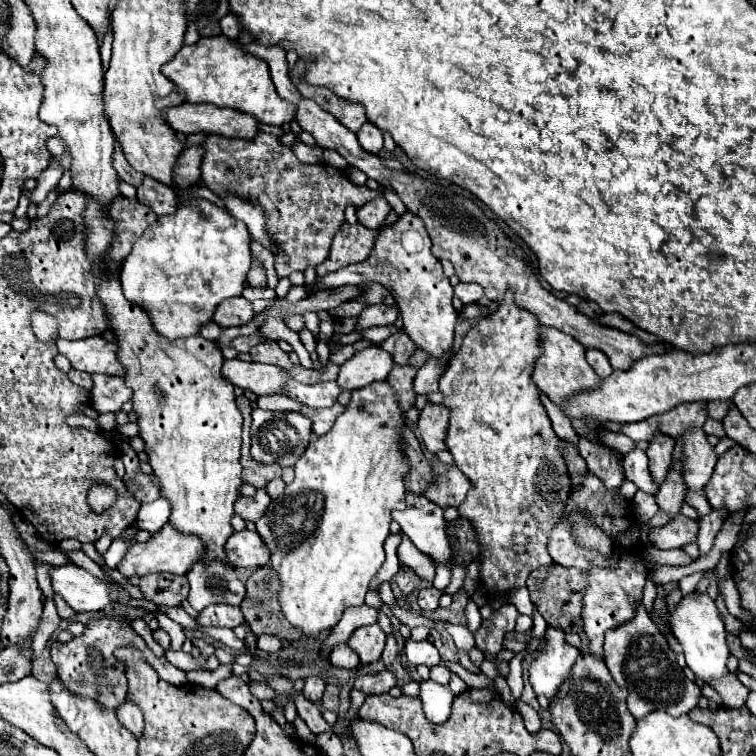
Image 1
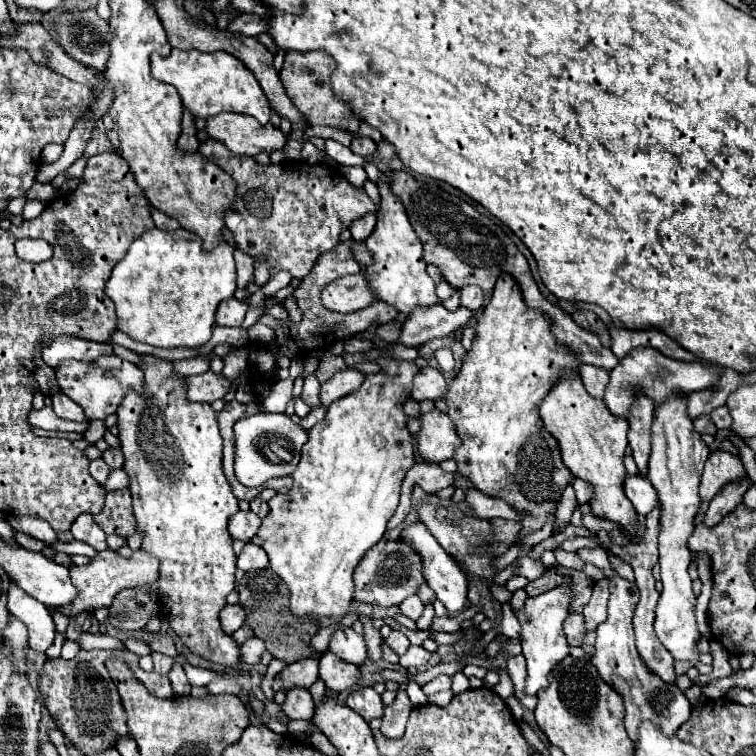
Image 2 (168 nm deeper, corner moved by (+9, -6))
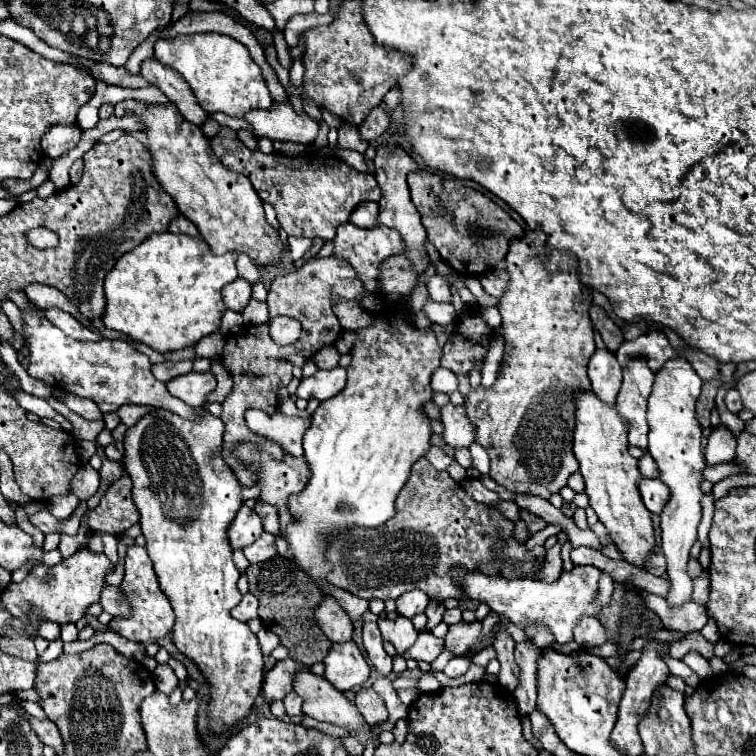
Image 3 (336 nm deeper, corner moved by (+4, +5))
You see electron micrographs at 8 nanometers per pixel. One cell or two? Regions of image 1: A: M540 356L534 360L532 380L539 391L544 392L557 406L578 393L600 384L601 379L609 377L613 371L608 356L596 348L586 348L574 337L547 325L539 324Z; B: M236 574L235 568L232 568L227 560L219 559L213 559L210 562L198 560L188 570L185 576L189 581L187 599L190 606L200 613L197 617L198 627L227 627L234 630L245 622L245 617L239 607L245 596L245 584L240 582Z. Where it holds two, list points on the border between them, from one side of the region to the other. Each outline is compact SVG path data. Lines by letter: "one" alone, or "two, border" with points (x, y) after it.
A: two, border (587, 348), (585, 353), (587, 363), (601, 378)
B: two, border (238, 606), (213, 603), (208, 604), (199, 612)

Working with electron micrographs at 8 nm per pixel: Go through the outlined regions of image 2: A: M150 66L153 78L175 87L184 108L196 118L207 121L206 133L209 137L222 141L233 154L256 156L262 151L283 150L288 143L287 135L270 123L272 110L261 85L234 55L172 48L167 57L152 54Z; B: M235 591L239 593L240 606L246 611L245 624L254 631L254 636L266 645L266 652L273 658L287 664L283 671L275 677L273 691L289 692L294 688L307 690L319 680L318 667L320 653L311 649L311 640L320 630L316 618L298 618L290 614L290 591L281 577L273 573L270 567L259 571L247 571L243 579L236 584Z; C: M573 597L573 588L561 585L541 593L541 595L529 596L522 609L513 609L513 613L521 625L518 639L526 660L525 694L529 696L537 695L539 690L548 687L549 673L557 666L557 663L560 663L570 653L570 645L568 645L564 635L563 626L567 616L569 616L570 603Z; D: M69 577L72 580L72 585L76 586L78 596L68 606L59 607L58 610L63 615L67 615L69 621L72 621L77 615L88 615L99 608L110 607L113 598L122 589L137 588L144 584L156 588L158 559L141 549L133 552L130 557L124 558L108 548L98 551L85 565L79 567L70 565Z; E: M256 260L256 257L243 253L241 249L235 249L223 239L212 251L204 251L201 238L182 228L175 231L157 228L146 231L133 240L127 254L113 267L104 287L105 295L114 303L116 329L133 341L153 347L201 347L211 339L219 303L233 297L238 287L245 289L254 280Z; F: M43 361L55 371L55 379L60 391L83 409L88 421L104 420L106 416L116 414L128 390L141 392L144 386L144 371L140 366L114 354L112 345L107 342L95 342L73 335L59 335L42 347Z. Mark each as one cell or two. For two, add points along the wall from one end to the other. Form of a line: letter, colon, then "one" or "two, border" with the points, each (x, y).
A: two, border (205, 119), (219, 112), (230, 111), (249, 114), (262, 124), (269, 123)
B: two, border (318, 657), (300, 658), (287, 665)
C: one
D: one
E: two, border (234, 248), (233, 259), (237, 287)
F: two, border (114, 354), (102, 355), (91, 362), (65, 358), (54, 369)

